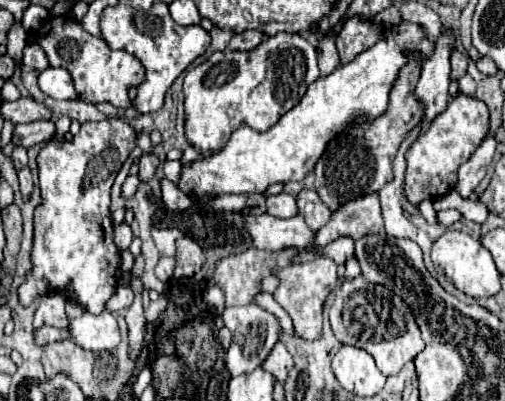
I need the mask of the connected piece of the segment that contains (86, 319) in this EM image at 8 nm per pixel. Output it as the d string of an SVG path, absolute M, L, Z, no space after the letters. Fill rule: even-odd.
M106 309L100 315L84 313L82 317L70 319L68 327L72 331L72 341L90 351L112 351L120 341L118 321Z

